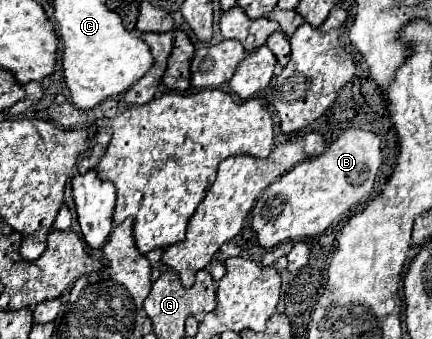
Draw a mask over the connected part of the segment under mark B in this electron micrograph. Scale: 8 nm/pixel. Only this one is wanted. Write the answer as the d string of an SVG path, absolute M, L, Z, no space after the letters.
M362 129L344 131L322 155L298 163L260 195L252 209L252 229L258 243L272 249L286 239L300 241L326 231L328 223L334 223L340 215L372 193L380 165L382 155L376 133Z

